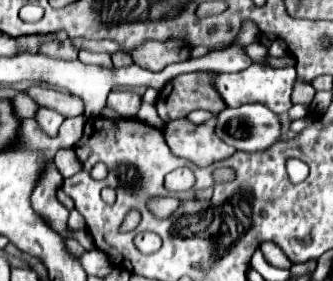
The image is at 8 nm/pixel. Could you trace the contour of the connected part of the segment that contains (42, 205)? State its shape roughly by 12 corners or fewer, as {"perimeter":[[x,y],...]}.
{"perimeter":[[50,163],[34,187],[32,209],[58,235],[92,251],[88,231],[68,229],[70,211],[56,199],[64,183]]}

